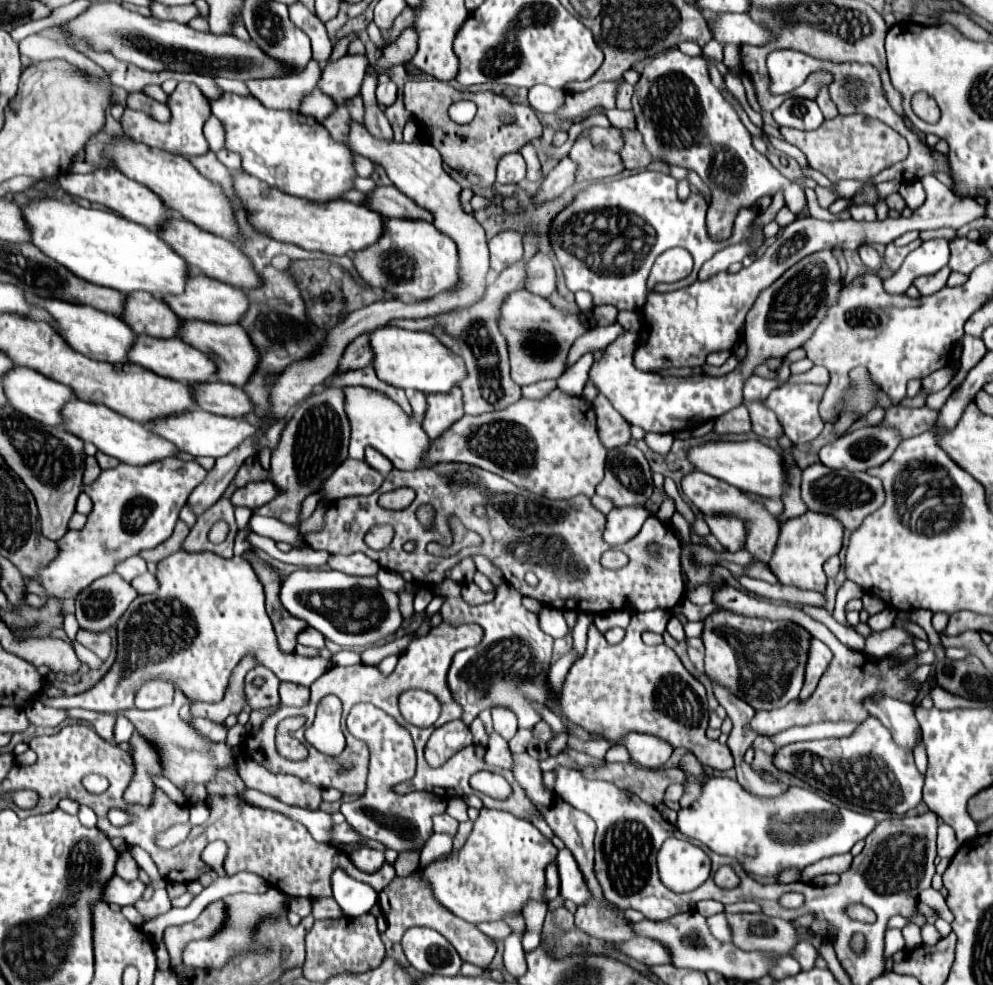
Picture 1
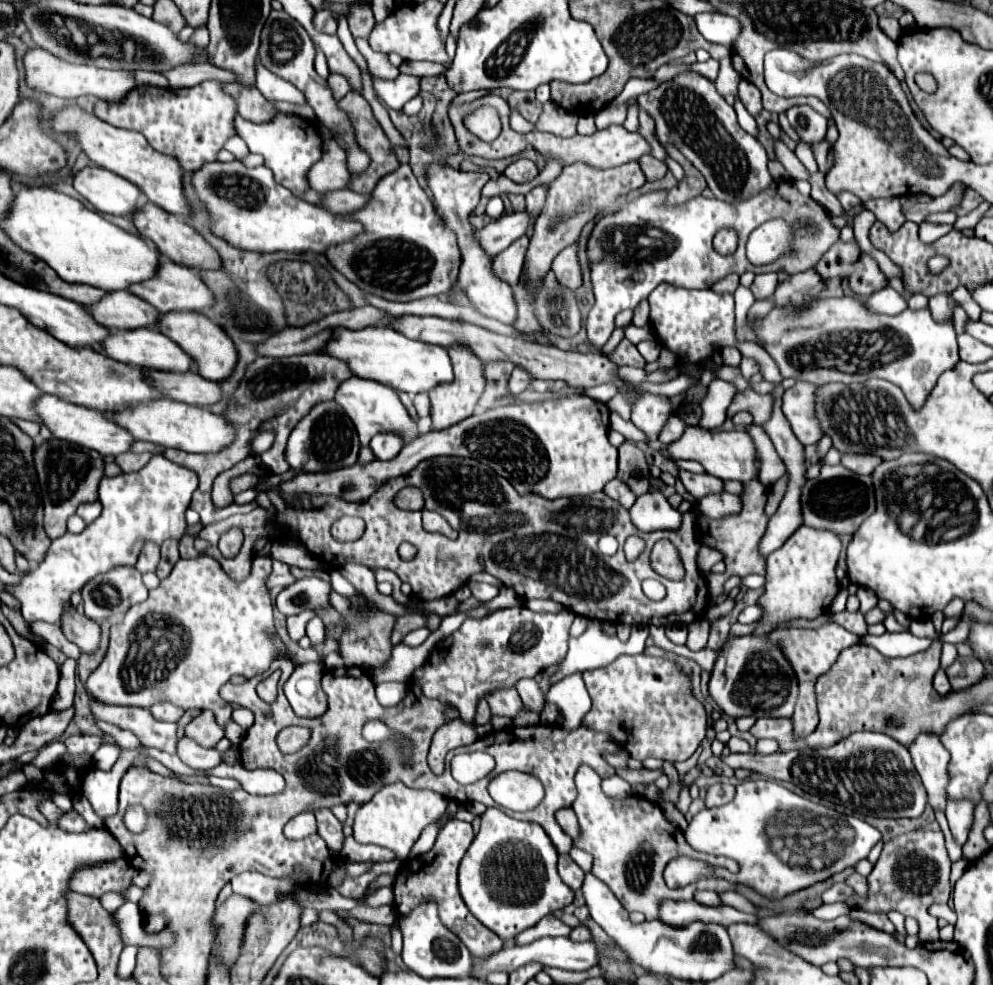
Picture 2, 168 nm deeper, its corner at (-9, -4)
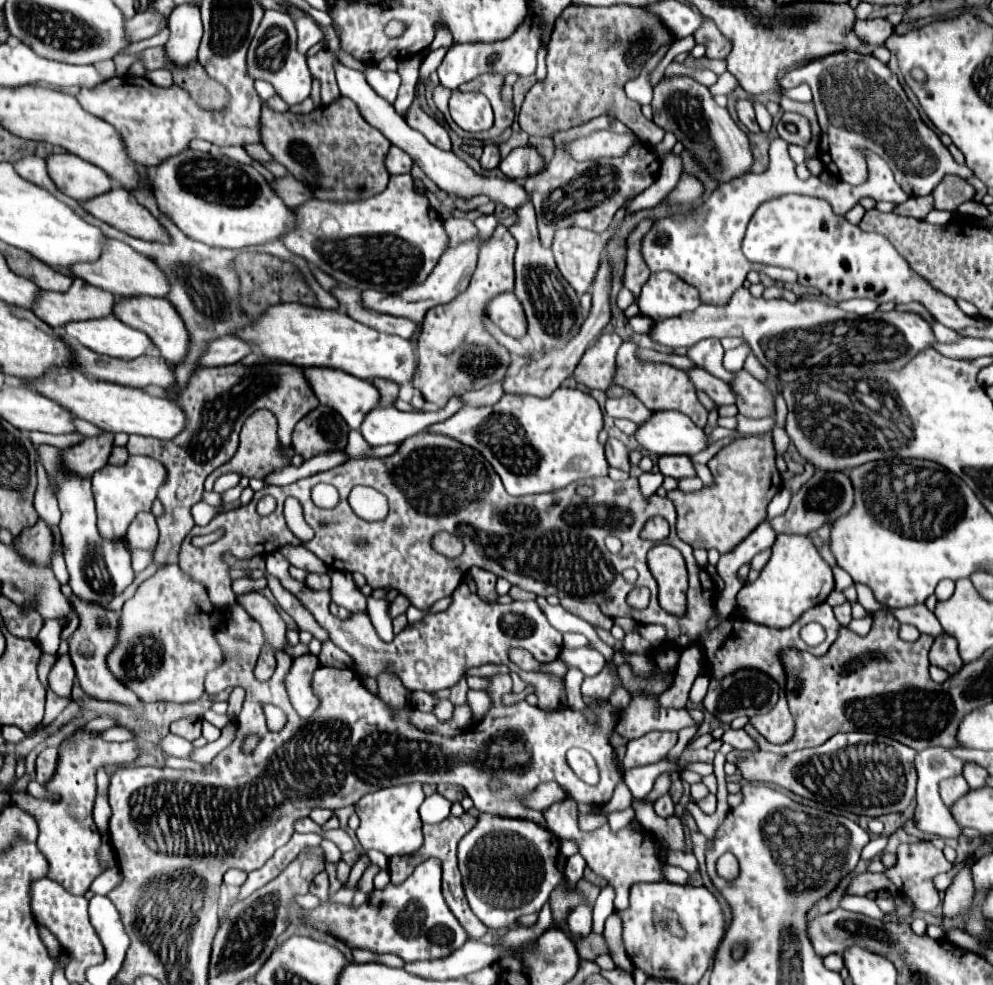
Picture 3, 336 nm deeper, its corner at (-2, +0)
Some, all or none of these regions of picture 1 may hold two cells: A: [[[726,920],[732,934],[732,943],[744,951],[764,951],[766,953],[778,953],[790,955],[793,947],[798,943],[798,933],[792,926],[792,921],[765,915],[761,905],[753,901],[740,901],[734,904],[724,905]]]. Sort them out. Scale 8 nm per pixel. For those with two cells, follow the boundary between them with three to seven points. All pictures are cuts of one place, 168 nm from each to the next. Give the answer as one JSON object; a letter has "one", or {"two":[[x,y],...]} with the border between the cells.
{"A":{"two":[[761,912],[743,912],[726,913]]}}

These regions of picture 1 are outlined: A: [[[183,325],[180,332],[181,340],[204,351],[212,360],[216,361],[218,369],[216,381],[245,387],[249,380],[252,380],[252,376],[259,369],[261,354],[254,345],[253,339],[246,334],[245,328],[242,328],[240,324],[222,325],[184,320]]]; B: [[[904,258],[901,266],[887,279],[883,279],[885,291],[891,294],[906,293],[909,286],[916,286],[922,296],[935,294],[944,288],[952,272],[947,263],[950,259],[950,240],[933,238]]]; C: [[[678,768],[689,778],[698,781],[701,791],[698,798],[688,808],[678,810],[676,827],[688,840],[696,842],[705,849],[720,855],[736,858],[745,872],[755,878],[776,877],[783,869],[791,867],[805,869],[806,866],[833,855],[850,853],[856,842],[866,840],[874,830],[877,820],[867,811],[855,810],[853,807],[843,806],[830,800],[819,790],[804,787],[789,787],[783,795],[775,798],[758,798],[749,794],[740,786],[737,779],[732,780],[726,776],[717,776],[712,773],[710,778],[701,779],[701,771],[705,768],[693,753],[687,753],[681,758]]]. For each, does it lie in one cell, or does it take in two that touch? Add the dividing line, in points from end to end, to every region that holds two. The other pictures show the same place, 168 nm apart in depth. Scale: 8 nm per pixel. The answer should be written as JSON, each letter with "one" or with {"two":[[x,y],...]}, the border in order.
{"A":"one","B":{"two":[[946,265],[934,273],[919,275],[912,284]]},"C":"one"}

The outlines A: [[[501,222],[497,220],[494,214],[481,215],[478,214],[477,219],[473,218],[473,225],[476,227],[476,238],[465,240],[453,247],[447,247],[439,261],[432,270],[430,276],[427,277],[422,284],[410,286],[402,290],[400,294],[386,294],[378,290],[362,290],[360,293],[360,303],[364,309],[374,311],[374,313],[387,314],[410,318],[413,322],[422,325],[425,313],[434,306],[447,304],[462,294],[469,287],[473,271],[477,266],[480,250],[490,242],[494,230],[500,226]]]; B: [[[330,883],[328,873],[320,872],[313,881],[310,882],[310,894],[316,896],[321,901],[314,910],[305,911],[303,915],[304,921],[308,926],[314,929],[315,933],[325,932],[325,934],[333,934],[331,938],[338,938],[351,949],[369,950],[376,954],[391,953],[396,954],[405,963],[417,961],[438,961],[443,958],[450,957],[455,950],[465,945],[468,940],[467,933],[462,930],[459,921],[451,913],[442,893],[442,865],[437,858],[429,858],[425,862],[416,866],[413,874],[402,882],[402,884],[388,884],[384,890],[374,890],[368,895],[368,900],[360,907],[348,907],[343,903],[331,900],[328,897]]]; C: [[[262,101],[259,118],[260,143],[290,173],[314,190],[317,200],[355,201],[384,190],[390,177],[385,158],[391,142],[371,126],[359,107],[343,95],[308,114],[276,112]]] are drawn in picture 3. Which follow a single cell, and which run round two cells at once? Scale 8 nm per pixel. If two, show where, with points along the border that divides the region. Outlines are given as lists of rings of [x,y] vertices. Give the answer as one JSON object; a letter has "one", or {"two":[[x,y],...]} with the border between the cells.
{"A":"one","B":"one","C":"one"}

